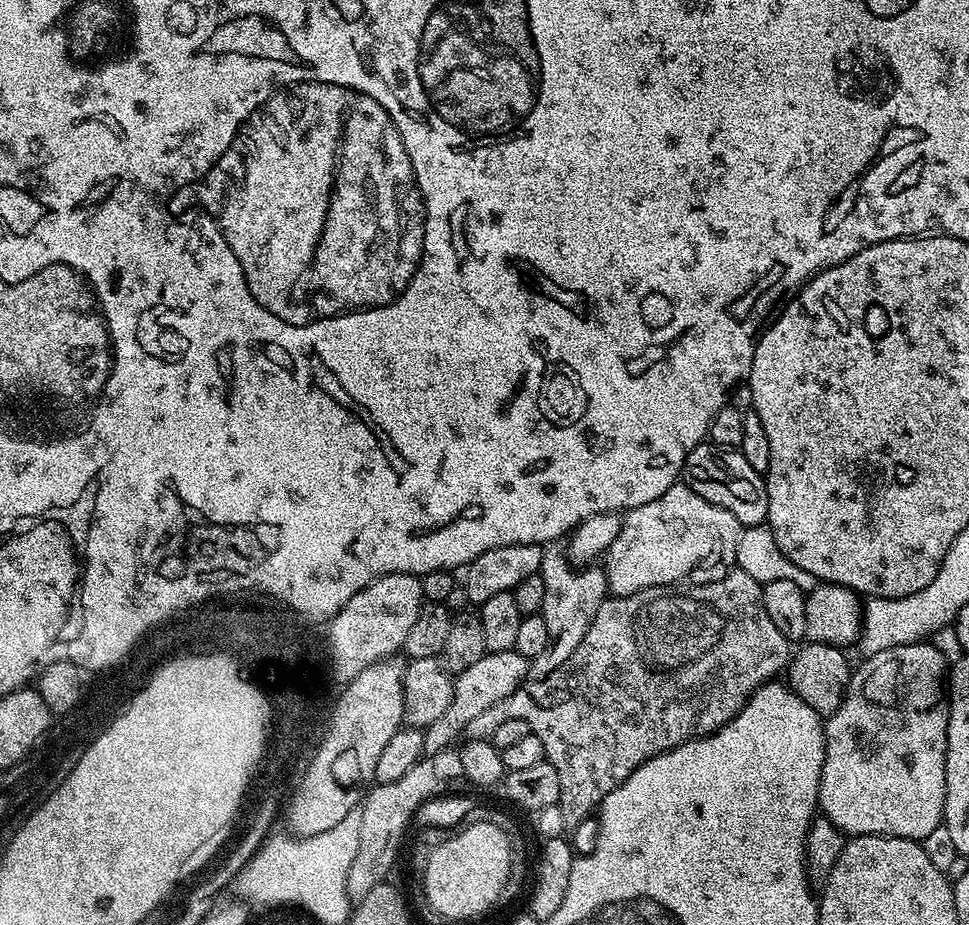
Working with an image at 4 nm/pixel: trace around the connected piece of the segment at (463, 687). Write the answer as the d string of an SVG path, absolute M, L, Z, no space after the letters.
M514 650L485 652L482 658L478 658L478 662L474 662L474 666L466 666L466 670L462 670L455 677L450 706L446 706L442 718L438 718L433 724L428 725L427 739L436 740L437 746L440 748L446 747L459 736L460 732L462 734L467 729L470 722L474 722L474 718L478 718L478 714L490 710L490 706L502 702L502 698L510 698L510 694L514 694L514 690L518 690L525 683L529 672L529 661L525 657L519 656Z

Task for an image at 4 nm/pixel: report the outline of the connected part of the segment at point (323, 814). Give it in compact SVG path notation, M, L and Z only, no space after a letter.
M392 658L382 659L343 685L344 693L337 698L336 705L332 708L328 733L325 734L324 741L317 746L316 753L313 754L312 761L309 762L308 769L305 770L304 777L292 796L292 801L286 804L288 824L292 827L289 829L295 835L313 836L338 826L338 822L342 822L342 818L346 818L346 814L350 814L350 810L357 808L363 801L370 785L375 781L378 757L382 755L386 742L394 738L404 721L404 668L396 665L394 661Z

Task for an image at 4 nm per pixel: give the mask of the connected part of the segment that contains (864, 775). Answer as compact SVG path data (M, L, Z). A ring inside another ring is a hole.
M932 642L899 644L890 650L878 650L878 654L861 659L860 669L851 673L848 693L842 706L833 716L827 717L824 726L824 769L820 779L819 811L834 822L849 837L853 836L905 836L907 840L927 841L927 836L944 819L944 795L946 794L946 746L948 745L948 697L946 695L946 661Z

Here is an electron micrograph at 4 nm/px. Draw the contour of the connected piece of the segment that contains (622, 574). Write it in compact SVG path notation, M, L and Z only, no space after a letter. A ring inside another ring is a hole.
M683 482L672 484L662 498L623 513L620 533L602 557L609 593L629 596L647 588L679 585L679 580L686 579L707 560L712 564L725 560L728 566L735 565L736 539L741 531L742 525L730 510L706 502Z

